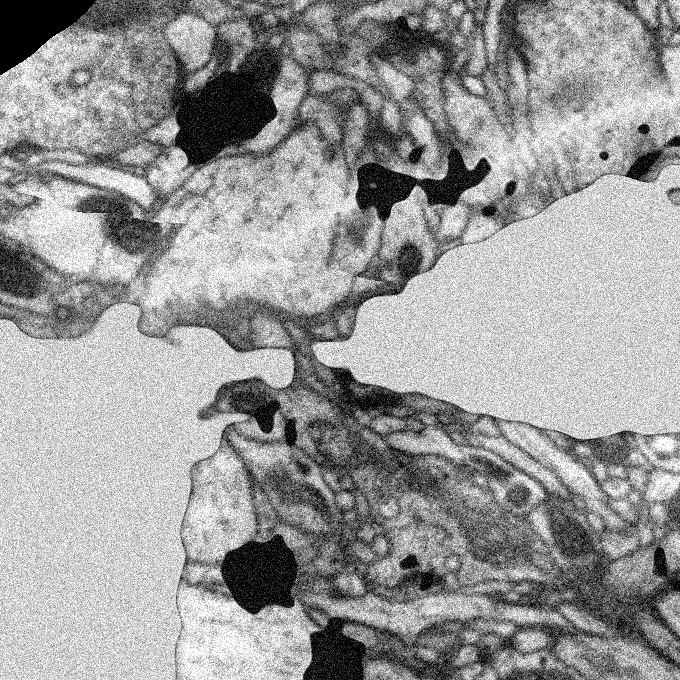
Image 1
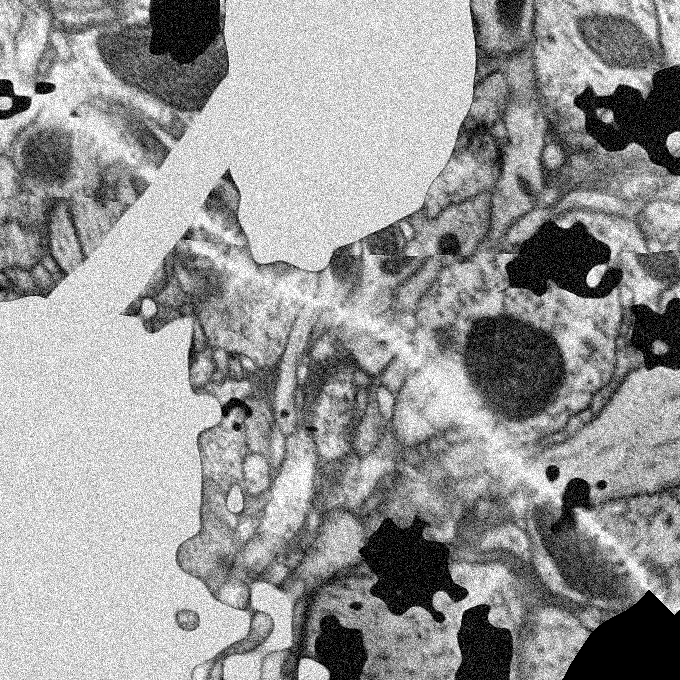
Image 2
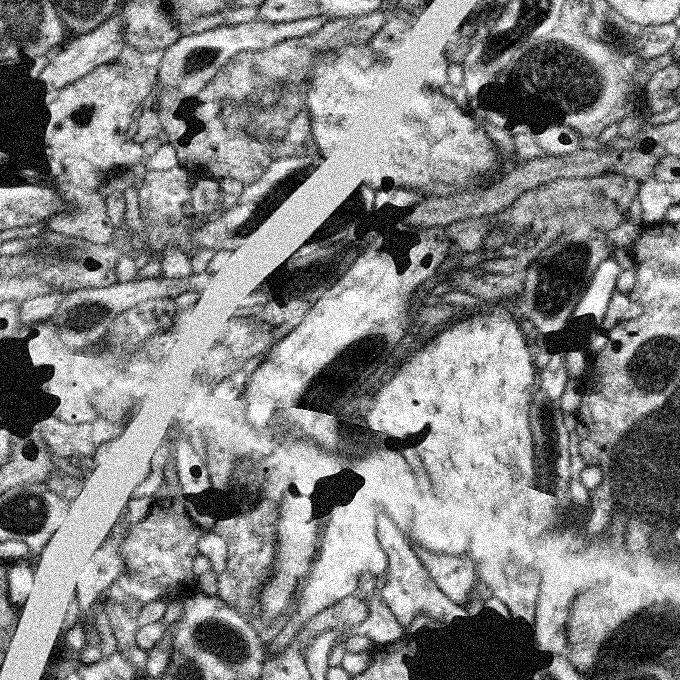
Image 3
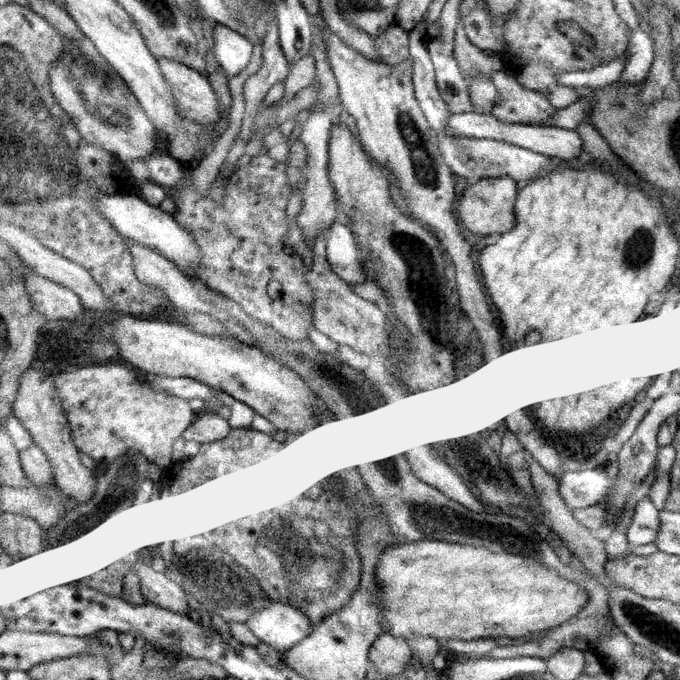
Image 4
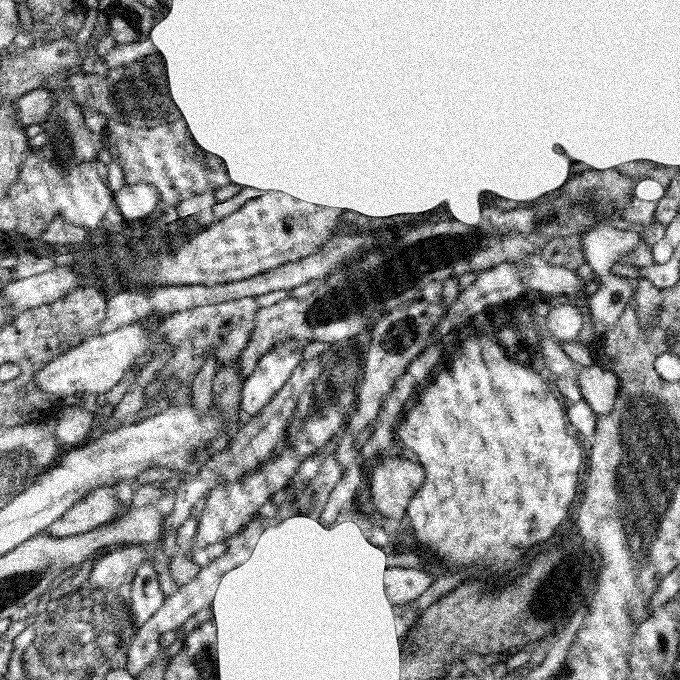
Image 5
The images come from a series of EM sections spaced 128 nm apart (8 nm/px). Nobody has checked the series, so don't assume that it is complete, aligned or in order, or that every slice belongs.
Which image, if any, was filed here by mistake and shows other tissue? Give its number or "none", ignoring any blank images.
2

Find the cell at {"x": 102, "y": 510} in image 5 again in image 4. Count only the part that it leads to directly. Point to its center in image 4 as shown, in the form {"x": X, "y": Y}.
{"x": 196, "y": 100}

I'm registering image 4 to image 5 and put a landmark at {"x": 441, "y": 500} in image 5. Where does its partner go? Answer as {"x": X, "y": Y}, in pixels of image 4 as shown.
{"x": 552, "y": 199}

